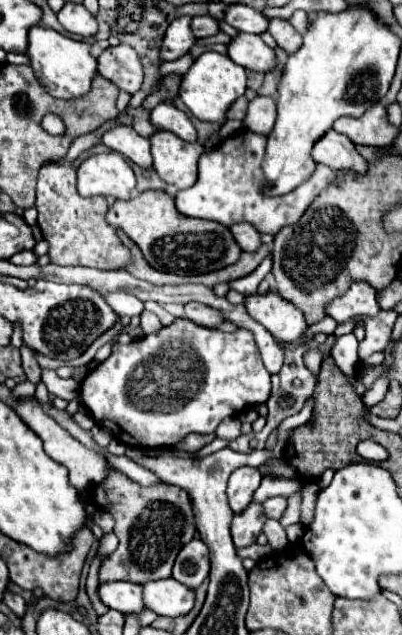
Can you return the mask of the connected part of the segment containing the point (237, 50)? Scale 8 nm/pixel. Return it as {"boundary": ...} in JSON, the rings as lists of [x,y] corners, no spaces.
{"boundary":[[[236,34],[228,44],[228,56],[234,64],[252,72],[268,72],[276,64],[274,50],[268,48],[260,36]]]}

